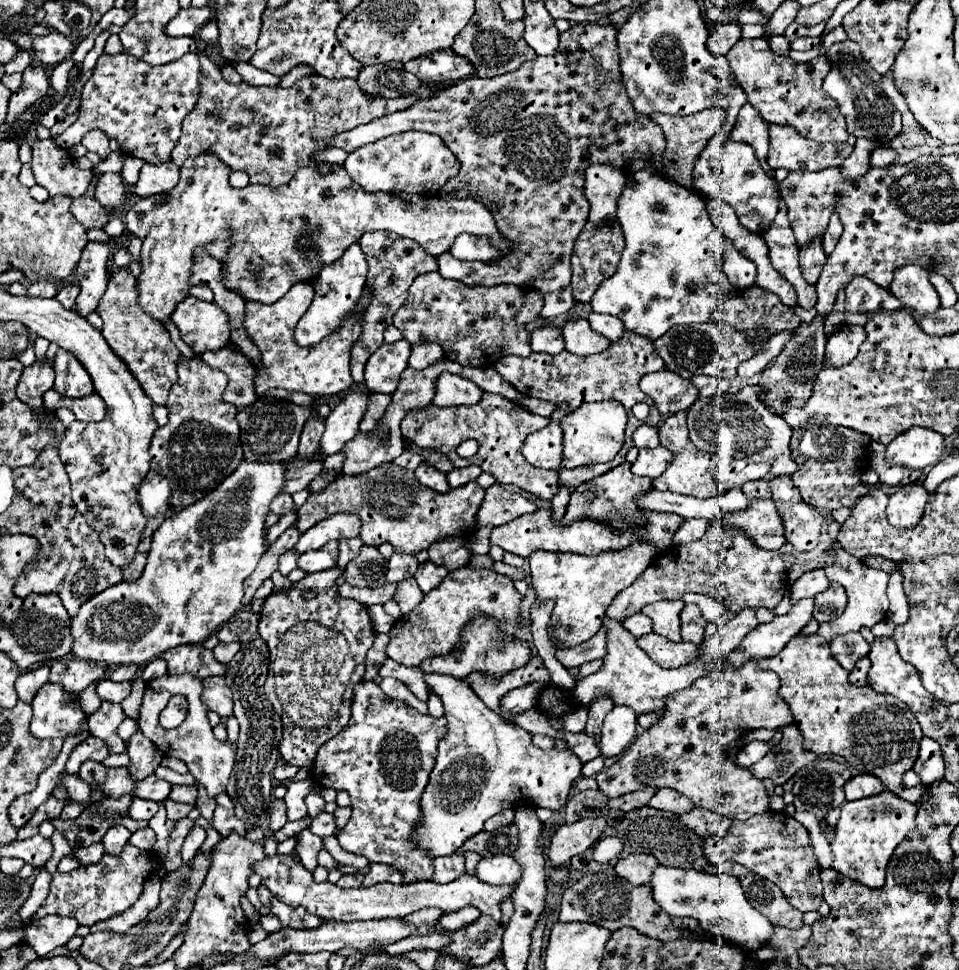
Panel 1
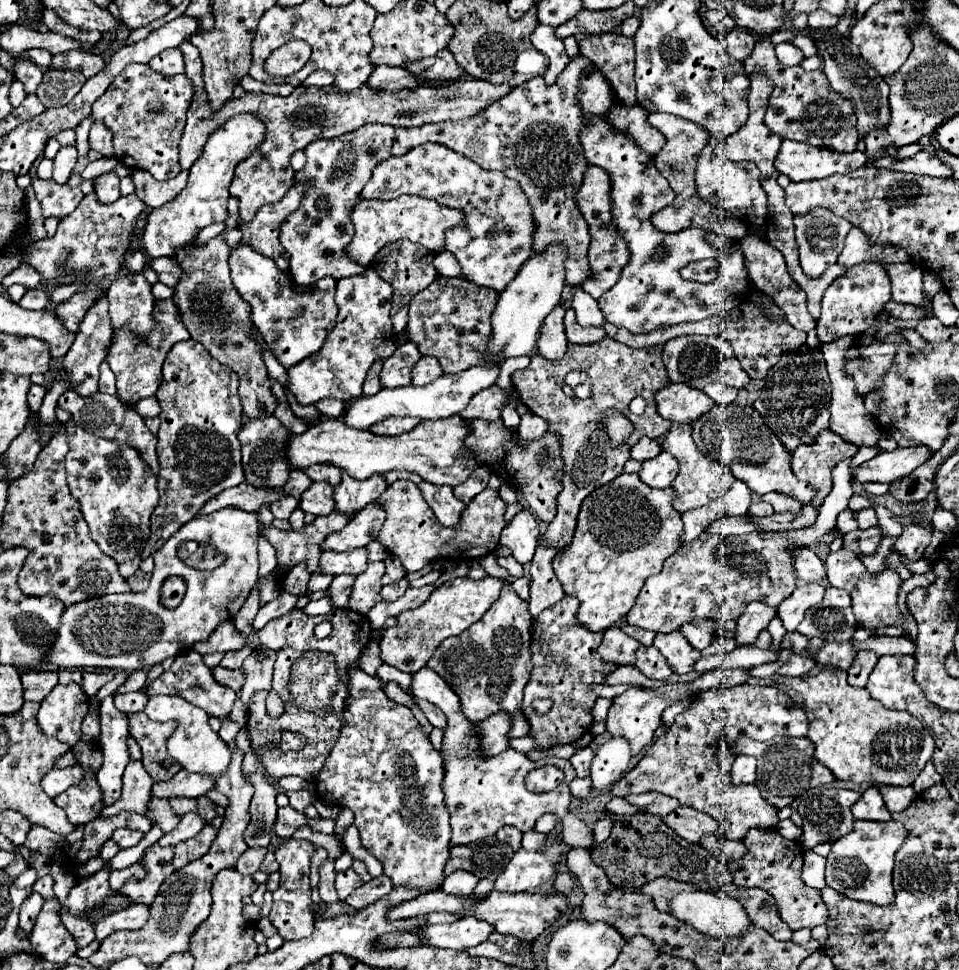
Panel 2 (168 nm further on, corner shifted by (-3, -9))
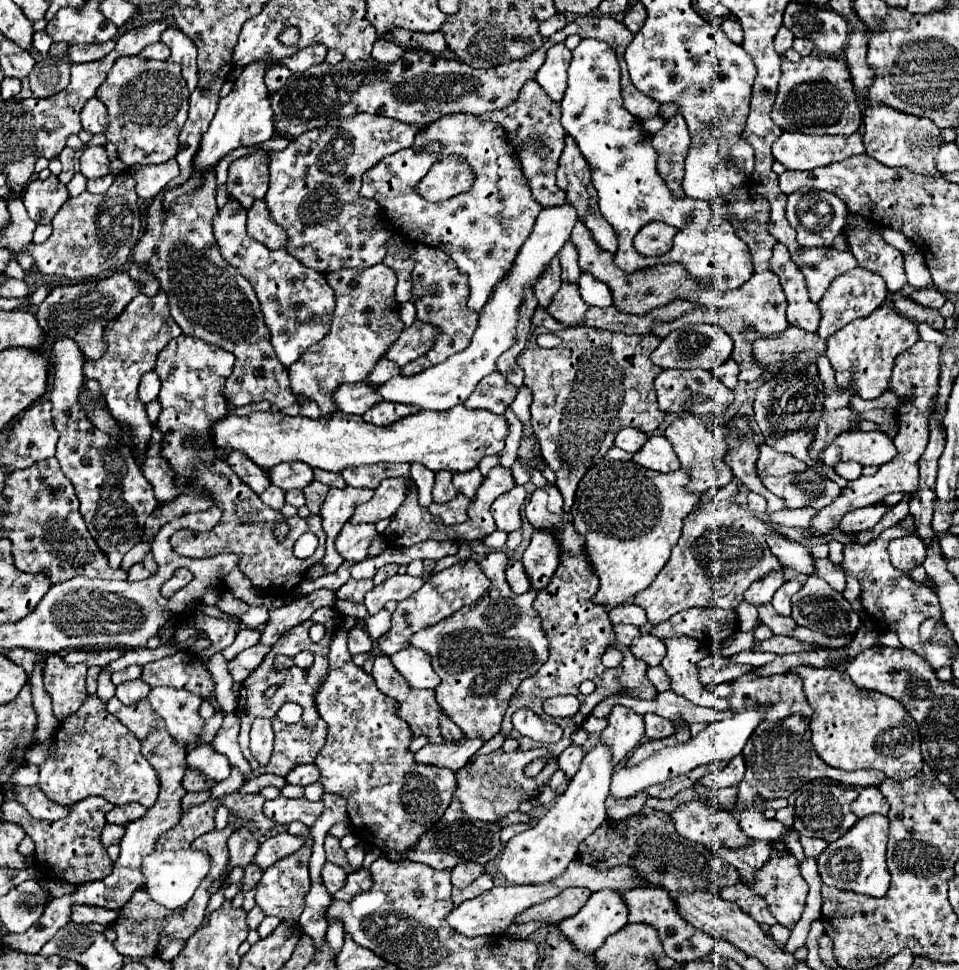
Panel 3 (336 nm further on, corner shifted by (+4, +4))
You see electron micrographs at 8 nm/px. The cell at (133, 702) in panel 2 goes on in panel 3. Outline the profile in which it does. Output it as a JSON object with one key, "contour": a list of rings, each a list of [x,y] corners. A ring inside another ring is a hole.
{"contour":[[[136,679],[136,681],[128,681],[128,683],[122,683],[116,687],[116,697],[124,703],[124,705],[132,705],[140,699],[144,699],[148,695],[150,687],[142,681],[142,679]]]}

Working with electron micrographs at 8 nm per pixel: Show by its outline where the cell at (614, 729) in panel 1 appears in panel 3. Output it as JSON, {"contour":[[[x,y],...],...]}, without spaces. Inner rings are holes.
{"contour":[[[600,741],[584,755],[580,771],[572,777],[568,789],[556,799],[556,803],[548,809],[544,817],[538,819],[534,827],[524,833],[514,835],[498,861],[500,873],[512,885],[526,885],[526,883],[548,883],[562,875],[572,859],[576,859],[576,851],[582,839],[586,839],[602,821],[606,819],[604,801],[610,795],[610,777],[612,777],[612,751],[610,747]]]}

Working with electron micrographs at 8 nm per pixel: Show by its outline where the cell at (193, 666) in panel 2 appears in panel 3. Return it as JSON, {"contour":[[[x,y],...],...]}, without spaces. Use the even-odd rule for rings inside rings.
{"contour":[[[178,651],[160,661],[144,665],[142,681],[146,681],[150,687],[166,685],[174,689],[188,689],[202,699],[210,699],[214,693],[212,673],[192,651]]]}

